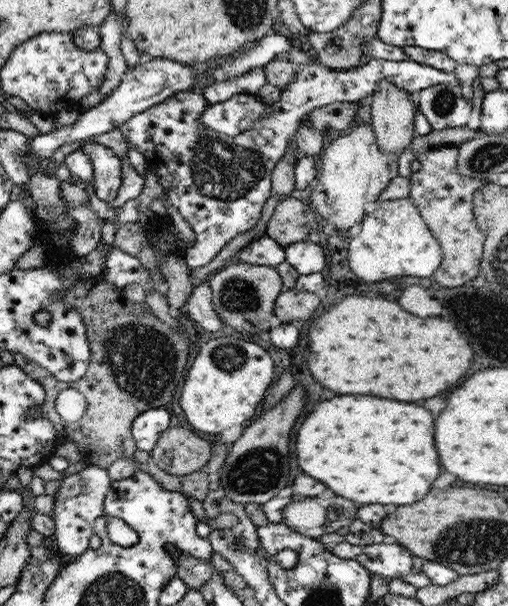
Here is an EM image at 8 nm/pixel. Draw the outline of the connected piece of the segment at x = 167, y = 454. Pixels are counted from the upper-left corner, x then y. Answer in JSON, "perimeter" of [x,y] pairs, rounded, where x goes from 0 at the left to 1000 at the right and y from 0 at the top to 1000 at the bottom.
{"perimeter":[[[333,703],[297,744],[297,759],[335,784],[394,777],[415,759],[421,734],[364,705]]]}

